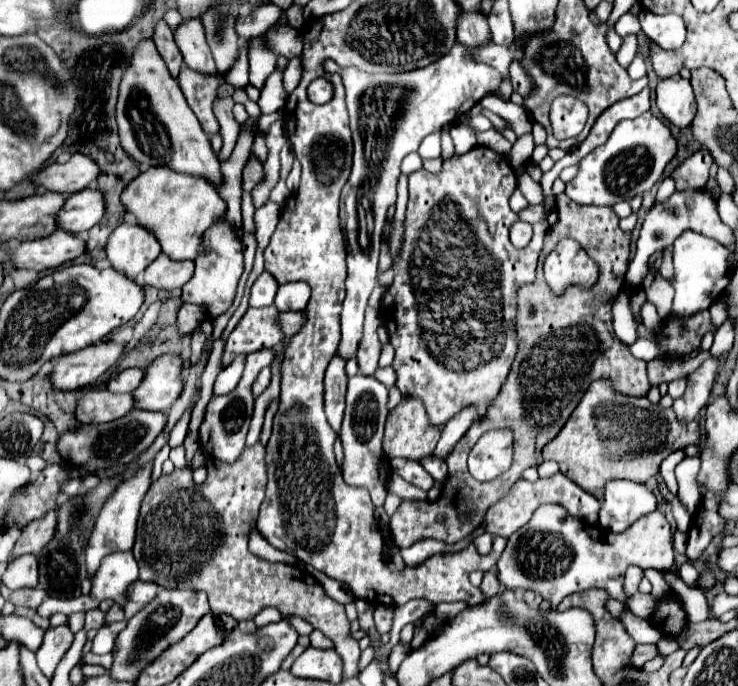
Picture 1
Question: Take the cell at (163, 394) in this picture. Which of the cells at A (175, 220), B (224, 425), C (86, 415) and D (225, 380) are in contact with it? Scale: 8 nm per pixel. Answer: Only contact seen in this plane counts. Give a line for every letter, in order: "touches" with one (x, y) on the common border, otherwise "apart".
A: apart
B: apart
C: touches (134, 400)
D: apart

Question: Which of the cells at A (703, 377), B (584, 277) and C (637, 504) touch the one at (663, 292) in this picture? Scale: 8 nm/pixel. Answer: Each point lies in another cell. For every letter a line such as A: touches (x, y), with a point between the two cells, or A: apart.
A: apart
B: apart
C: apart

